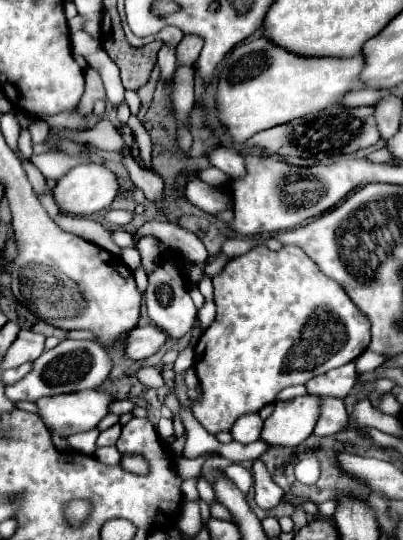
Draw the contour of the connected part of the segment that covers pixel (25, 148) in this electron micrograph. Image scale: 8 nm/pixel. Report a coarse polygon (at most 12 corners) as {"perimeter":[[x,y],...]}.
{"perimeter":[[22,129],[18,139],[18,151],[30,159],[32,141],[30,133]]}

